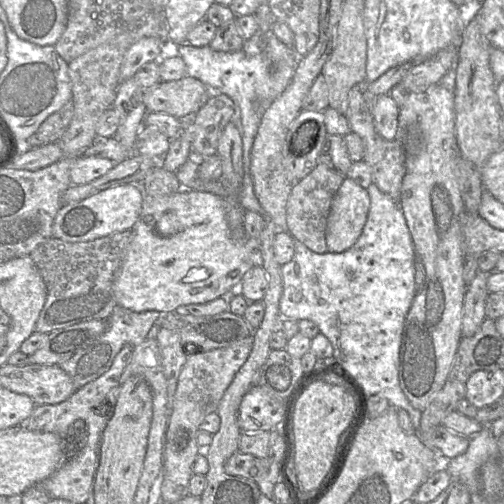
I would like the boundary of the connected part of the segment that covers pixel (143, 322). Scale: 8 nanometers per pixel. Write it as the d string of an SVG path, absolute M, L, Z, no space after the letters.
M116 305L110 317L107 319L107 330L59 366L71 377L77 389L81 388L106 373L110 369L114 358L125 344L137 346L145 341L149 329L160 315L161 313L155 310L134 312L120 305Z

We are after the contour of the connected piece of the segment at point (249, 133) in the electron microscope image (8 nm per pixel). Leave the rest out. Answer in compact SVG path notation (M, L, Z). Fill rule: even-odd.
M269 30L265 34L256 32L245 40L243 48L236 52L213 50L210 45L194 47L188 43L175 45L177 53L186 66L186 76L198 79L214 93L229 96L237 105L241 115L241 139L243 143L243 180L238 193L238 202L244 210L250 210L264 215L253 187L250 172L251 151L261 122L262 114L272 102L287 88L301 59L293 47L283 44Z

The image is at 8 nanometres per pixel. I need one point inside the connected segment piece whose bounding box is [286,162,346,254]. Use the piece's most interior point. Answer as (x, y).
(308, 207)

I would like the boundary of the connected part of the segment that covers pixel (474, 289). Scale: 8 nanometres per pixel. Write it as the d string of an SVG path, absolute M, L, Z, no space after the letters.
M479 271L467 288L462 319L463 337L473 336L486 318L485 304L489 294L488 274Z

